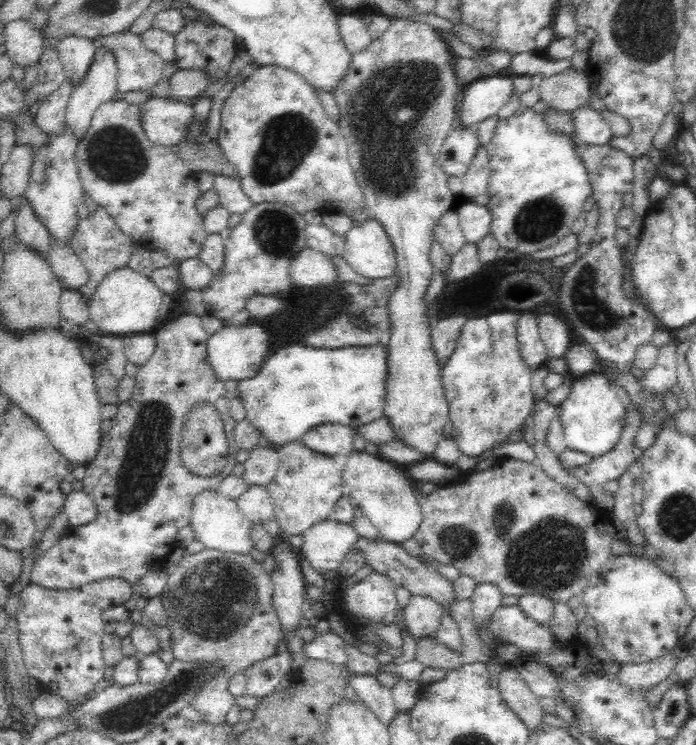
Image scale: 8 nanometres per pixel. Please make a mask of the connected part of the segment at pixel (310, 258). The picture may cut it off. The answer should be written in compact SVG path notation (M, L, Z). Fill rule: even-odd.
M306 247L291 258L289 280L304 288L328 287L337 282L334 267L328 255Z

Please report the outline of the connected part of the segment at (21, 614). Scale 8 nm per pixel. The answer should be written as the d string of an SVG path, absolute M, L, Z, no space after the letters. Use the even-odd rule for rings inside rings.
M110 577L101 581L92 581L80 588L70 590L52 590L32 584L26 585L19 592L19 604L15 614L19 644L22 649L24 664L29 676L38 679L41 690L50 691L68 699L68 710L75 709L89 698L84 696L93 690L94 685L104 679L104 656L102 641L105 635L102 612L130 600L132 585L126 579Z

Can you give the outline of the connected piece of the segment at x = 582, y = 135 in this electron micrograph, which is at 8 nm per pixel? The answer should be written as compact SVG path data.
M580 106L572 111L576 127L576 143L604 145L613 137L612 129L601 112L590 106Z

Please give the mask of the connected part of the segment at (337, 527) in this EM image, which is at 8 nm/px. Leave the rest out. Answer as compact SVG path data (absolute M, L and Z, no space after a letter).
M329 519L314 524L302 536L300 555L321 575L338 571L344 555L351 551L352 545L359 539L352 525Z

